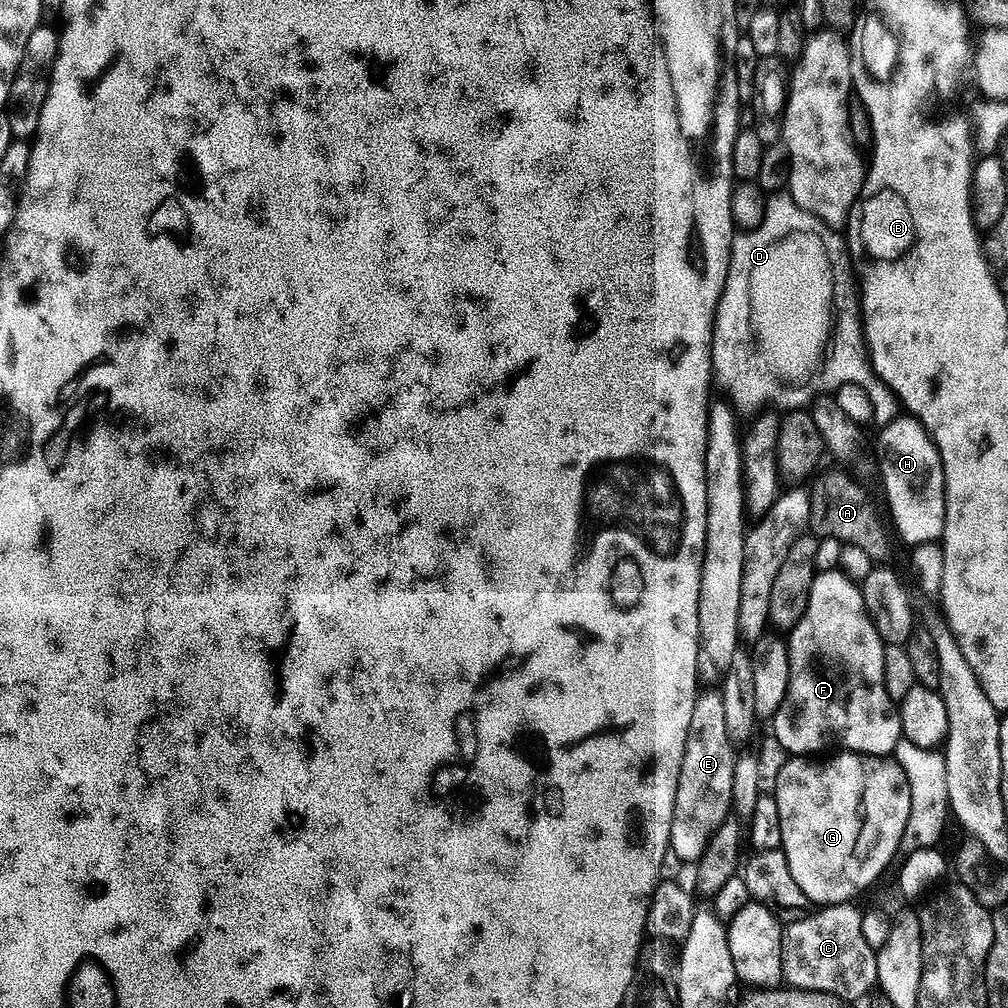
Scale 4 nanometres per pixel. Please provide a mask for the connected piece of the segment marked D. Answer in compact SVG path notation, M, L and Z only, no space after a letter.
M787 194L769 195L764 201L764 217L761 218L760 224L755 228L737 231L733 235L730 266L728 267L720 301L716 307L716 323L712 326L712 371L715 383L717 385L721 384L722 387L728 390L729 394L727 393L727 395L730 397L731 403L741 413L752 412L751 414L756 414L765 406L776 404L781 404L781 406L776 406L784 410L808 406L821 393L832 394L844 384L857 384L862 386L862 390L866 390L866 394L870 394L870 402L874 406L872 420L875 423L878 422L877 425L889 424L898 415L896 395L878 379L876 371L872 369L872 362L868 358L868 349L864 343L864 330L860 314L858 284L854 279L854 269L846 247L845 237L837 229L829 228L827 224L823 224L814 214L799 208L793 202L791 196Z

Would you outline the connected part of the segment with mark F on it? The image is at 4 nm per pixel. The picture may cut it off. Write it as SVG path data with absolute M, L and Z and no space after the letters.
M833 570L831 572L817 572L814 582L810 586L810 602L806 602L806 614L787 633L788 657L790 658L790 682L788 683L788 693L778 706L778 710L770 718L772 732L776 735L776 740L782 747L796 758L804 758L807 752L820 752L823 748L828 750L843 750L846 752L859 752L861 756L886 756L891 757L896 751L896 747L902 739L900 729L900 714L897 701L892 700L886 686L884 685L884 649L886 647L884 637L874 630L874 622L868 616L868 611L864 605L864 599L860 593L860 584L851 580L845 572Z

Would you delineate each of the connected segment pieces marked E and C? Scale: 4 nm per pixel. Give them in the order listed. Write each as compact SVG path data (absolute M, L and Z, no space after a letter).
M701 691L696 698L694 714L690 714L690 730L688 731L688 742L686 754L680 767L680 778L678 780L678 794L674 804L674 818L670 828L671 855L677 856L680 860L699 861L706 851L709 837L714 829L721 824L725 816L729 815L732 807L732 783L734 782L734 770L738 759L738 752L735 752L734 741L726 728L726 713L722 706L722 698L719 691Z
M845 902L820 906L809 911L799 920L789 920L783 925L782 970L784 971L784 980L791 987L810 992L825 992L845 1002L856 1000L859 996L866 995L871 988L877 987L877 951L866 942L865 935L862 934L862 912L854 905L855 903Z

